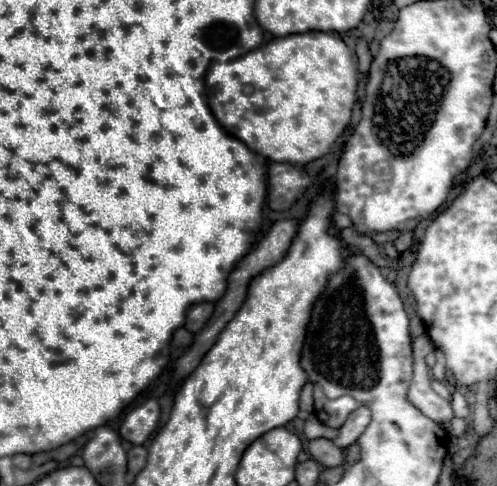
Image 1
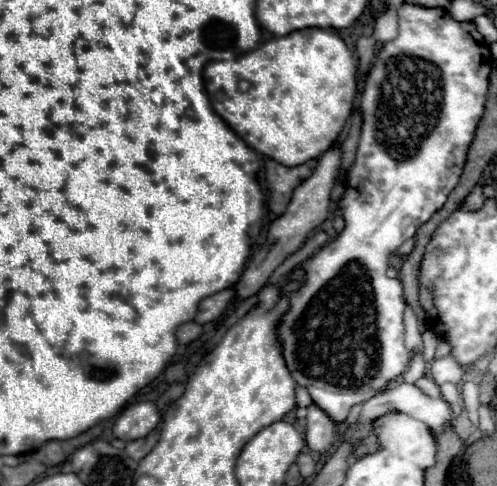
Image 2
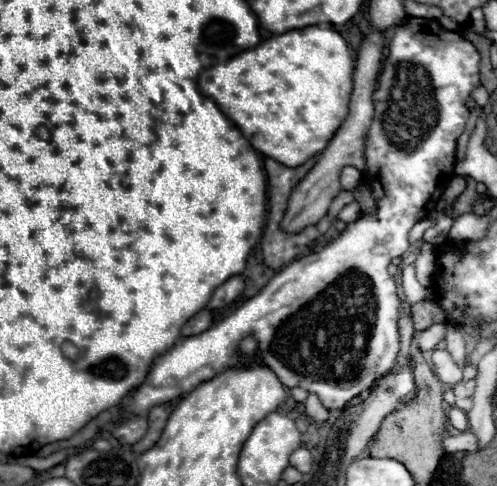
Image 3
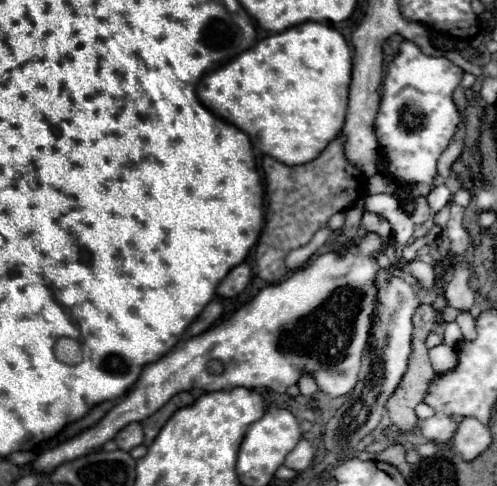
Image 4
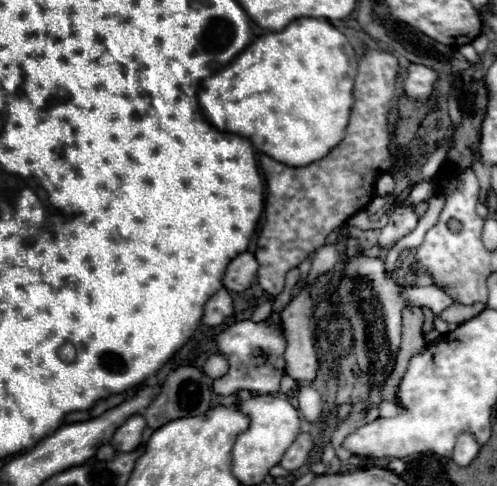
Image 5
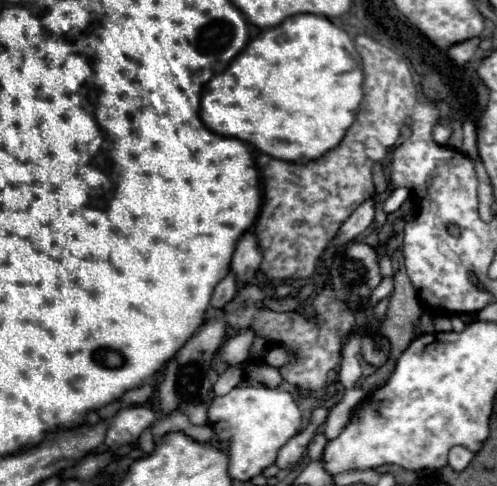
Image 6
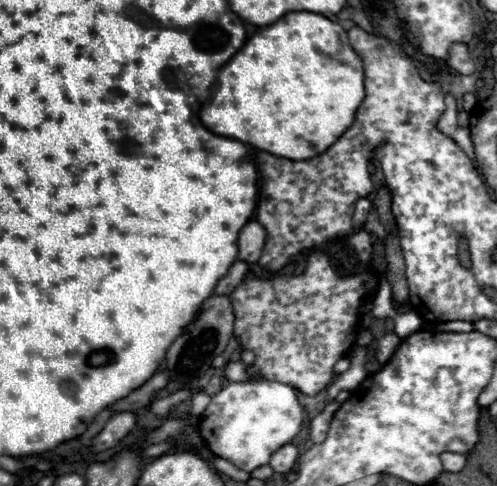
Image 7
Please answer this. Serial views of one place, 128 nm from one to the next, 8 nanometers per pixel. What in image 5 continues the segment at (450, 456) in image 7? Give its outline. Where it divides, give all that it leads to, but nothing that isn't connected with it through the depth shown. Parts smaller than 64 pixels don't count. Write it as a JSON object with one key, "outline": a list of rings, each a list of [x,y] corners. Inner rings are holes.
{"outline":[[[460,434],[460,438],[456,440],[456,446],[454,446],[454,454],[452,454],[452,460],[458,464],[458,466],[468,466],[476,454],[478,454],[480,446],[478,442],[474,440],[472,434]]]}

